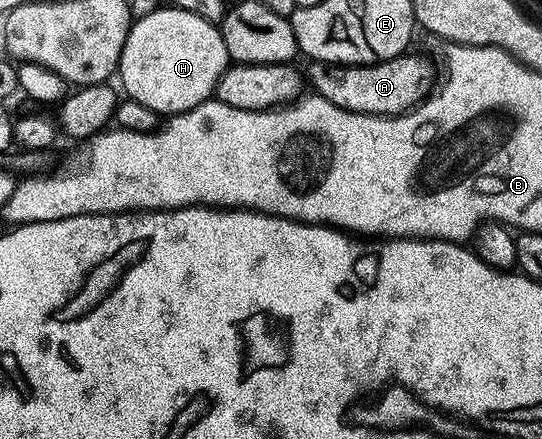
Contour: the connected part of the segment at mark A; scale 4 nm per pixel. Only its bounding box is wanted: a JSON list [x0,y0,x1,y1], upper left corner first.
[307,53,437,115]

